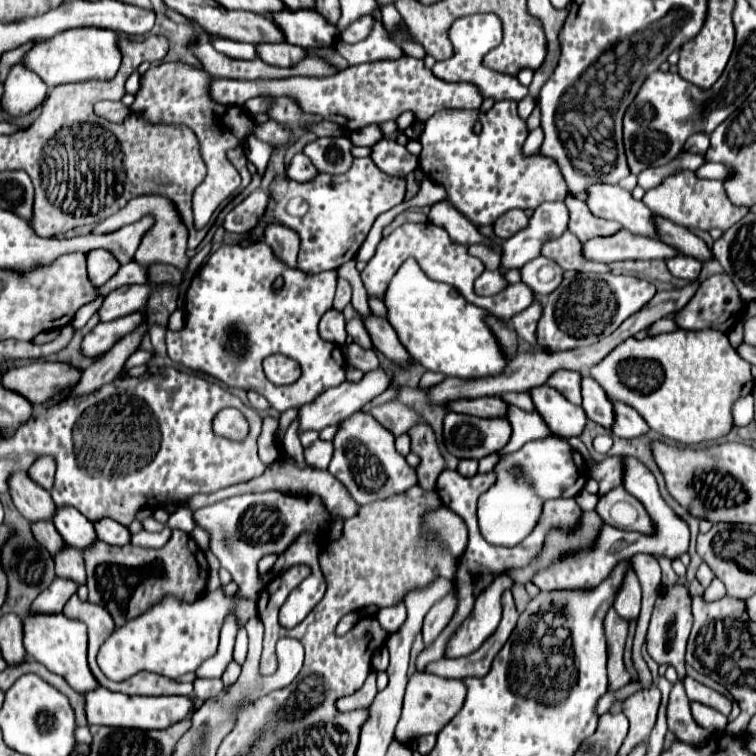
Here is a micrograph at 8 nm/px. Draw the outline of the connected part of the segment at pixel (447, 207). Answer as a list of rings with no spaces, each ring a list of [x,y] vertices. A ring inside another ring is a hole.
[[[449,201],[435,203],[429,211],[429,221],[443,227],[449,233],[449,237],[461,245],[473,245],[473,243],[491,245],[491,241],[483,237],[477,231],[477,227],[461,211],[457,211]]]

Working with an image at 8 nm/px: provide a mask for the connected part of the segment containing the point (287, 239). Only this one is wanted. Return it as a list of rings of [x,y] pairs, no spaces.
[[[269,225],[265,231],[265,243],[275,249],[277,257],[291,265],[291,269],[297,269],[297,253],[299,253],[299,237],[291,229],[285,229],[281,225]]]

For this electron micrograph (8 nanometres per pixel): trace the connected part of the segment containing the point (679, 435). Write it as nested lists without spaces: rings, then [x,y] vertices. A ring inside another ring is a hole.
[[[677,329],[673,333],[645,337],[641,341],[631,337],[623,341],[619,347],[615,347],[599,365],[595,365],[589,375],[605,389],[605,393],[611,399],[637,409],[653,431],[681,445],[697,445],[705,441],[715,441],[717,437],[725,437],[731,429],[733,401],[739,395],[747,395],[755,387],[751,365],[735,353],[727,335],[715,329],[701,331]]]

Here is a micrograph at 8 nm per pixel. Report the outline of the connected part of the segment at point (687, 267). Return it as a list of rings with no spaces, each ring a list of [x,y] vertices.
[[[677,255],[677,257],[673,257],[673,259],[669,259],[669,261],[667,261],[667,269],[669,269],[675,277],[681,277],[681,279],[693,281],[695,277],[699,277],[701,261],[699,261],[699,259],[695,259],[695,257]]]

